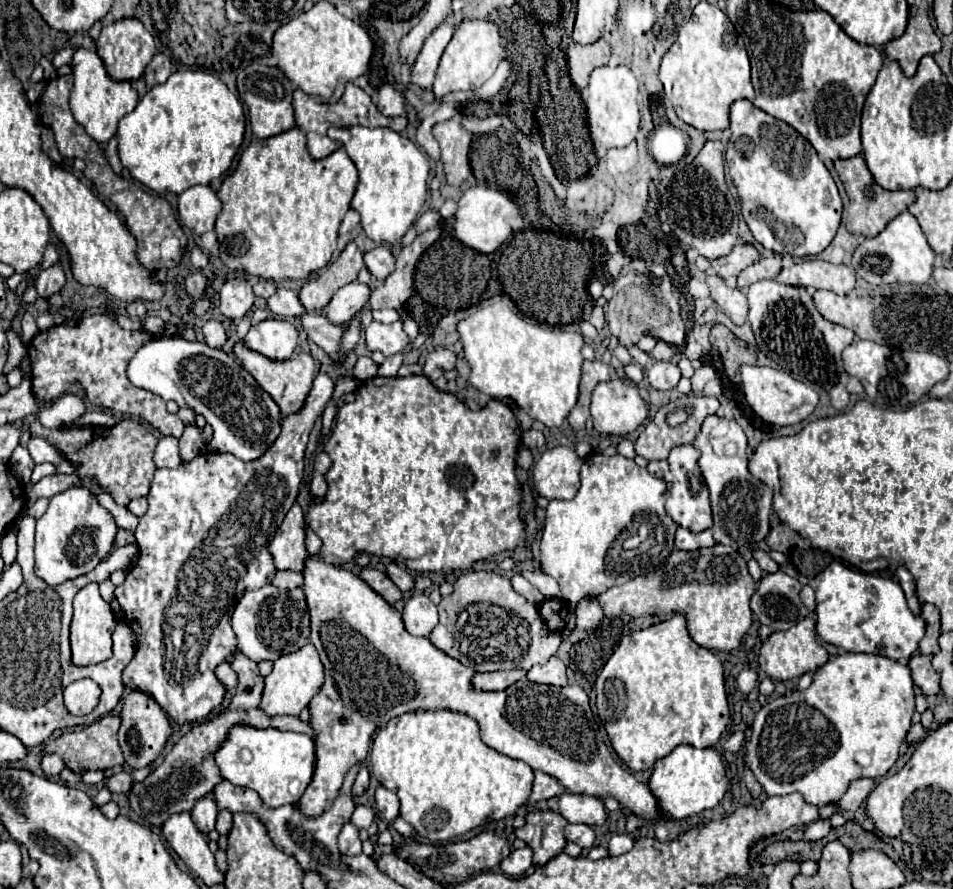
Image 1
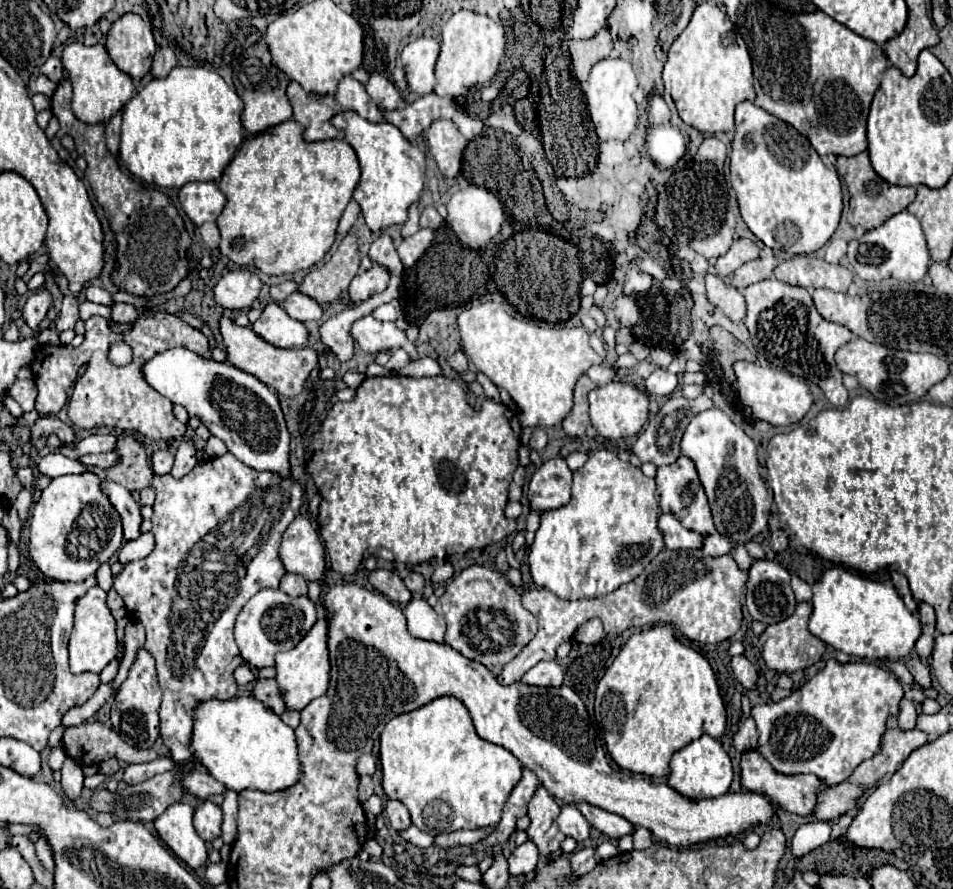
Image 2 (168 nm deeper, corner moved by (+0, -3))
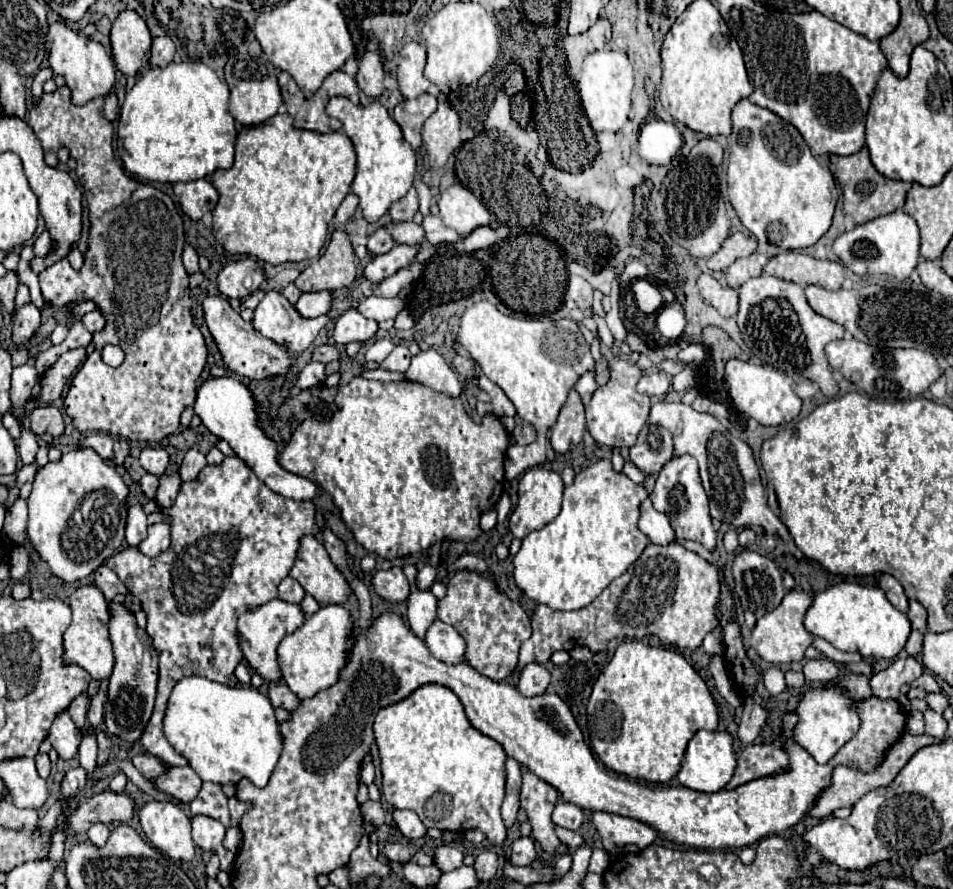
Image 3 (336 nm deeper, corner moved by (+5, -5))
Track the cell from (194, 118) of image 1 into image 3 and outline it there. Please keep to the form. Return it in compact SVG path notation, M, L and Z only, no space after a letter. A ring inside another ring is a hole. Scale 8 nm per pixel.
M200 61L168 63L166 67L152 67L126 93L118 119L118 137L122 139L120 159L124 167L144 181L178 183L194 181L212 175L216 169L230 169L234 163L236 125L228 111L228 87L218 75Z

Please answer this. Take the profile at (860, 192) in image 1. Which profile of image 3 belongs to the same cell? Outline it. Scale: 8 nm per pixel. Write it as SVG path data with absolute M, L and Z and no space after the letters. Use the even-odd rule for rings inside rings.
M862 147L858 153L848 155L848 157L832 155L830 157L830 171L832 171L834 179L838 181L838 185L842 187L844 213L850 215L858 225L872 221L880 215L892 213L896 209L902 209L902 205L906 201L906 193L910 189L910 183L906 183L906 181L894 181L894 179L880 175L870 161L868 147Z

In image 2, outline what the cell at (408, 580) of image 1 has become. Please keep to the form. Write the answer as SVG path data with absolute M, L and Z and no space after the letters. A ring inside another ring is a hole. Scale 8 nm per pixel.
M409 573L405 579L403 579L405 587L411 591L411 593L417 593L423 589L423 577L419 573Z

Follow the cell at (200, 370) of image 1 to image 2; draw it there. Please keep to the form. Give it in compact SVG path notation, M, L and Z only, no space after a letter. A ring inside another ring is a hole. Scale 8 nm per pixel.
M173 347L151 357L143 369L143 379L171 403L179 403L219 437L227 451L241 463L257 471L289 475L289 431L279 407L279 397L257 377L237 369L229 361L215 361L185 347Z

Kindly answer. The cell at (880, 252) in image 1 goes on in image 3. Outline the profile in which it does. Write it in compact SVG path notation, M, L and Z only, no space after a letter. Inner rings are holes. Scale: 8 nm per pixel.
M902 209L876 217L872 221L866 221L862 225L856 225L852 231L844 231L842 235L838 235L832 243L832 251L836 253L836 257L856 275L884 273L884 275L892 275L896 279L910 277L910 273L916 267L918 257L920 257L918 247L920 247L918 225Z

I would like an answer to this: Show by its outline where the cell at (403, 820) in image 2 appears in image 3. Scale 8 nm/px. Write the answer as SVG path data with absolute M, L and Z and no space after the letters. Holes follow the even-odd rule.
M394 811L394 823L406 839L420 839L426 835L426 827L414 811Z

